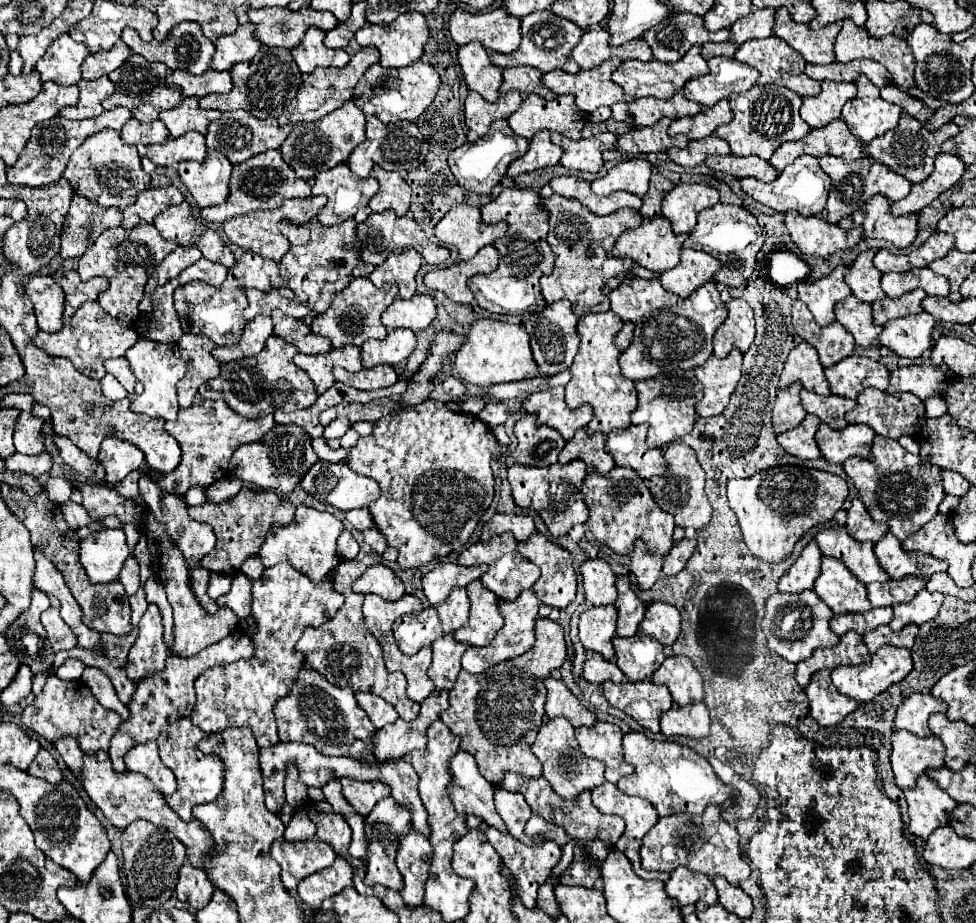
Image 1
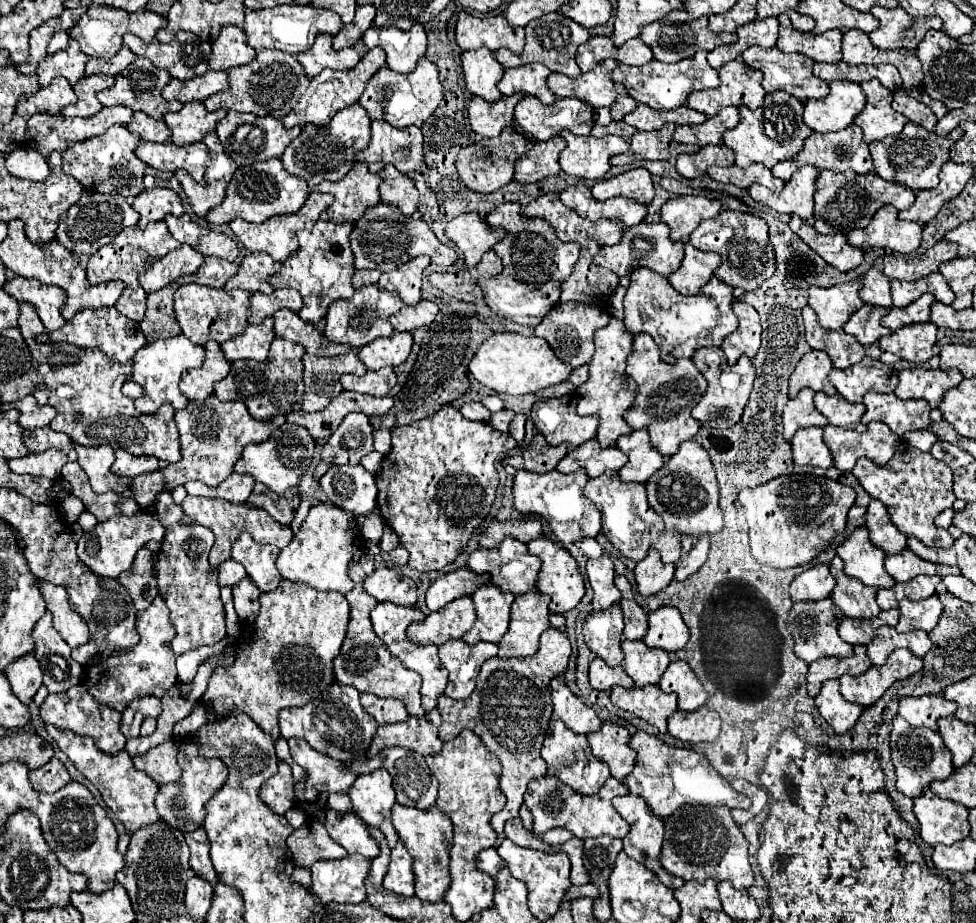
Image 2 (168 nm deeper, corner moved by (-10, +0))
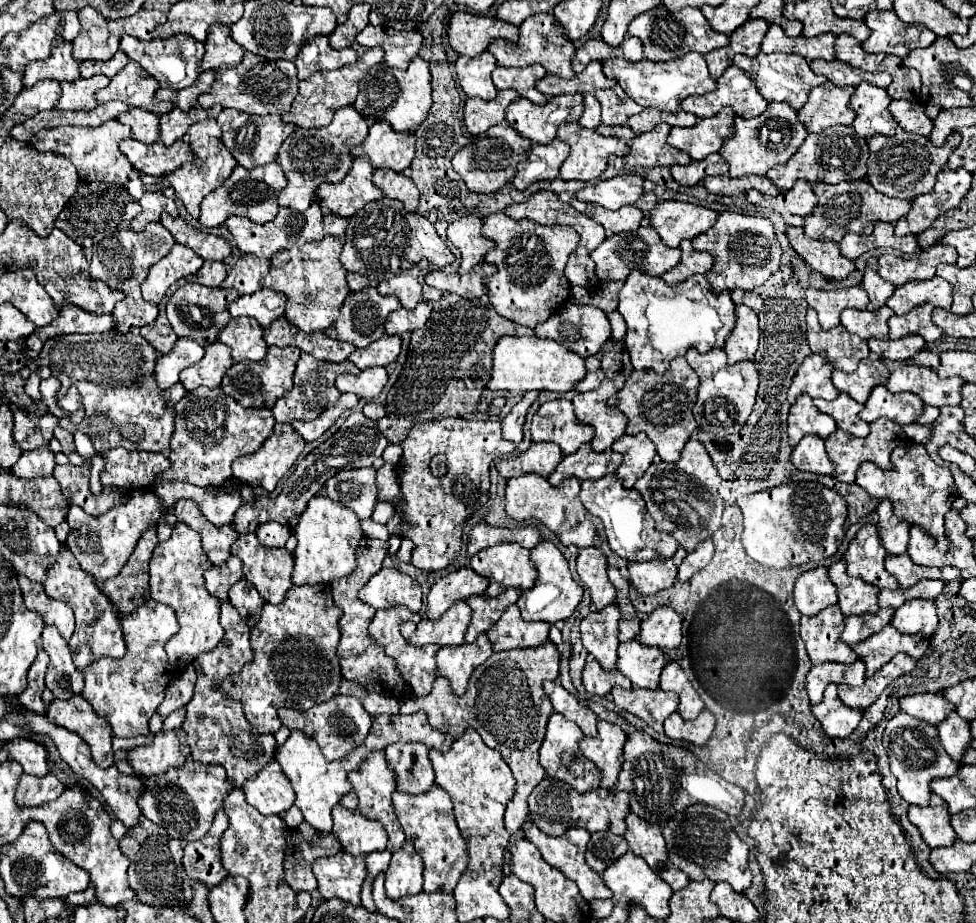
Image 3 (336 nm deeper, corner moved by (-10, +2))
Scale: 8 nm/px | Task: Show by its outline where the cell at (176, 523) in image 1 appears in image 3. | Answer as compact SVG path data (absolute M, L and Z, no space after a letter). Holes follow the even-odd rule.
M179 522L173 528L171 538L161 542L153 552L149 568L151 598L173 606L181 626L181 630L165 646L169 662L175 668L183 668L185 664L193 662L195 656L201 652L211 652L225 636L223 626L219 624L219 600L215 600L205 590L203 582L203 572L211 566L211 560L201 548L201 536L183 522Z

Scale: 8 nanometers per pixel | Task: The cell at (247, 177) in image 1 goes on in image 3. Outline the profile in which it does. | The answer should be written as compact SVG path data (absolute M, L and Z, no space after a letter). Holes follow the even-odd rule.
M277 162L251 168L251 170L237 166L233 174L215 192L211 192L211 196L205 196L201 204L199 222L205 228L215 228L215 226L221 226L229 216L237 214L237 216L247 216L255 224L267 224L277 214L277 196L285 186L287 186L287 178Z

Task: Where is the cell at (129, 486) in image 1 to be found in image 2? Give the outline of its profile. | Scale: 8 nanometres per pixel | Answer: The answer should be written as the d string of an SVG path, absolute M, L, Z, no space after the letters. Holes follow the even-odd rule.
M211 394L203 402L189 402L185 410L175 412L175 422L181 436L183 458L177 464L167 464L155 472L127 478L131 484L123 492L123 496L137 500L139 508L151 508L155 502L155 496L163 492L163 488L171 492L175 486L185 484L189 480L199 480L207 486L221 484L223 480L227 480L227 476L231 476L233 466L239 460L243 448L253 442L265 442L271 436L271 432L285 422L285 416L277 416L269 422L259 422L251 418L243 402L239 400L221 402L215 394Z

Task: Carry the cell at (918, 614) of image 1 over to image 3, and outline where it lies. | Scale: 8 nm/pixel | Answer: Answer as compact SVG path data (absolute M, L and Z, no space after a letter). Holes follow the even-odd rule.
M909 600L895 610L891 626L905 634L925 634L931 636L937 628L937 612L933 600Z

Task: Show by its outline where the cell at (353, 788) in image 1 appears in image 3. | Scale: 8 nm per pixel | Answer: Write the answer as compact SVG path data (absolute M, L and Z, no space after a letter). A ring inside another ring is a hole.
M373 752L373 754L369 754L369 756L361 762L361 766L359 766L357 770L349 772L349 782L353 784L353 792L359 796L359 810L361 810L365 816L369 816L369 818L379 820L379 822L385 826L385 830L387 830L387 834L389 834L387 850L389 850L389 852L395 852L397 848L401 848L403 842L405 842L405 834L403 834L401 824L397 822L395 810L393 810L393 804L391 804L391 794L393 794L395 788L397 788L397 776L395 776L395 772L389 768L387 758L383 756L383 752Z

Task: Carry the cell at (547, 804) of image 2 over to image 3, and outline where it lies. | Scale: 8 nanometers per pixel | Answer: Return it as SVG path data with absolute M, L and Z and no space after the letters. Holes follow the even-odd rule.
M543 778L541 784L535 786L535 790L529 796L529 818L537 824L539 830L551 836L561 836L571 826L585 828L587 832L613 832L613 834L625 834L625 816L629 814L629 794L627 792L609 792L605 788L597 788L585 794L579 794L563 780L555 778Z

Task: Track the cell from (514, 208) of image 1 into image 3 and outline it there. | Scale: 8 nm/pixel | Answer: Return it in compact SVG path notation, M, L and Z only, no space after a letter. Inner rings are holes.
M503 212L491 214L483 220L483 236L495 242L495 250L487 252L485 264L495 264L497 274L487 276L487 296L491 306L505 318L527 328L543 324L555 308L561 308L569 296L571 286L563 274L569 254L575 252L579 236L567 226L539 226L531 220L513 220Z

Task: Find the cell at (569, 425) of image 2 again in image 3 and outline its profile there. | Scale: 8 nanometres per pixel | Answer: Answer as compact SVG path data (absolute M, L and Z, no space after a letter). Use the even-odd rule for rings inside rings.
M553 400L541 404L531 422L533 442L555 442L565 456L573 454L581 444L587 444L593 436L593 428L575 424L571 400Z

